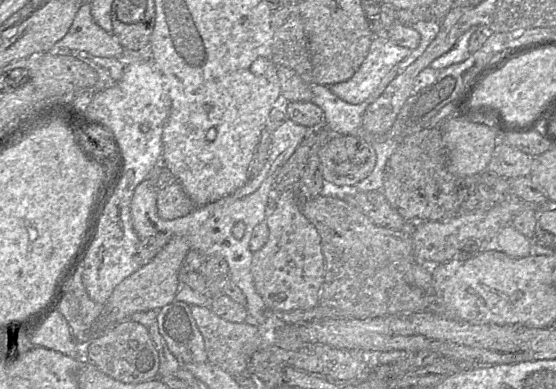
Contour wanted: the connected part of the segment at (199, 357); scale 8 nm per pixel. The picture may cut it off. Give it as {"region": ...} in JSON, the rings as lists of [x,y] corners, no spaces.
{"region":[[[177,300],[165,305],[158,312],[157,325],[170,352],[180,364],[208,361],[204,339],[190,305]]]}

